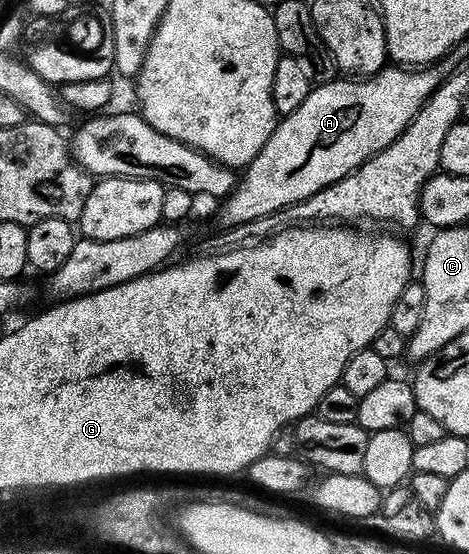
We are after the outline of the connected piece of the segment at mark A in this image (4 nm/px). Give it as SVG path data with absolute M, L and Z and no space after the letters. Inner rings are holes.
M386 66L374 76L329 80L318 88L317 85L310 87L307 98L303 99L299 108L278 119L263 150L259 150L257 157L240 173L233 191L220 201L221 209L217 212L221 219L220 227L234 228L243 222L269 216L280 208L290 208L292 204L303 202L303 198L311 198L311 194L339 182L339 178L354 172L363 162L379 154L379 150L387 150L387 146L403 134L411 118L419 114L429 95L446 75L446 69L441 69L441 66Z

